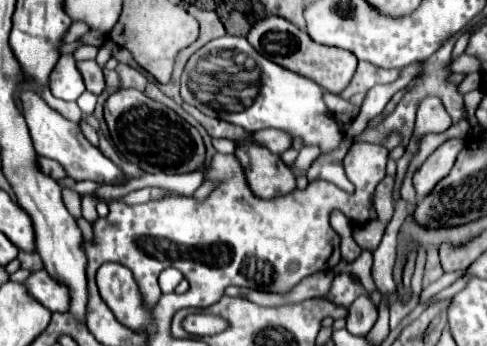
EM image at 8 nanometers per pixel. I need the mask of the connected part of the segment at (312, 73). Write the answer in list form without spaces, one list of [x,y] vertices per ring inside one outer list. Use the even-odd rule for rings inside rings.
[[[266,16],[266,18],[258,20],[256,24],[252,24],[246,38],[268,60],[272,60],[278,66],[284,66],[296,74],[304,74],[306,78],[314,80],[318,86],[322,86],[324,90],[328,90],[332,94],[342,92],[356,72],[358,60],[352,52],[342,50],[342,48],[322,46],[322,44],[314,42],[304,30],[300,30],[298,26],[292,26],[288,20],[284,20],[280,16]]]

